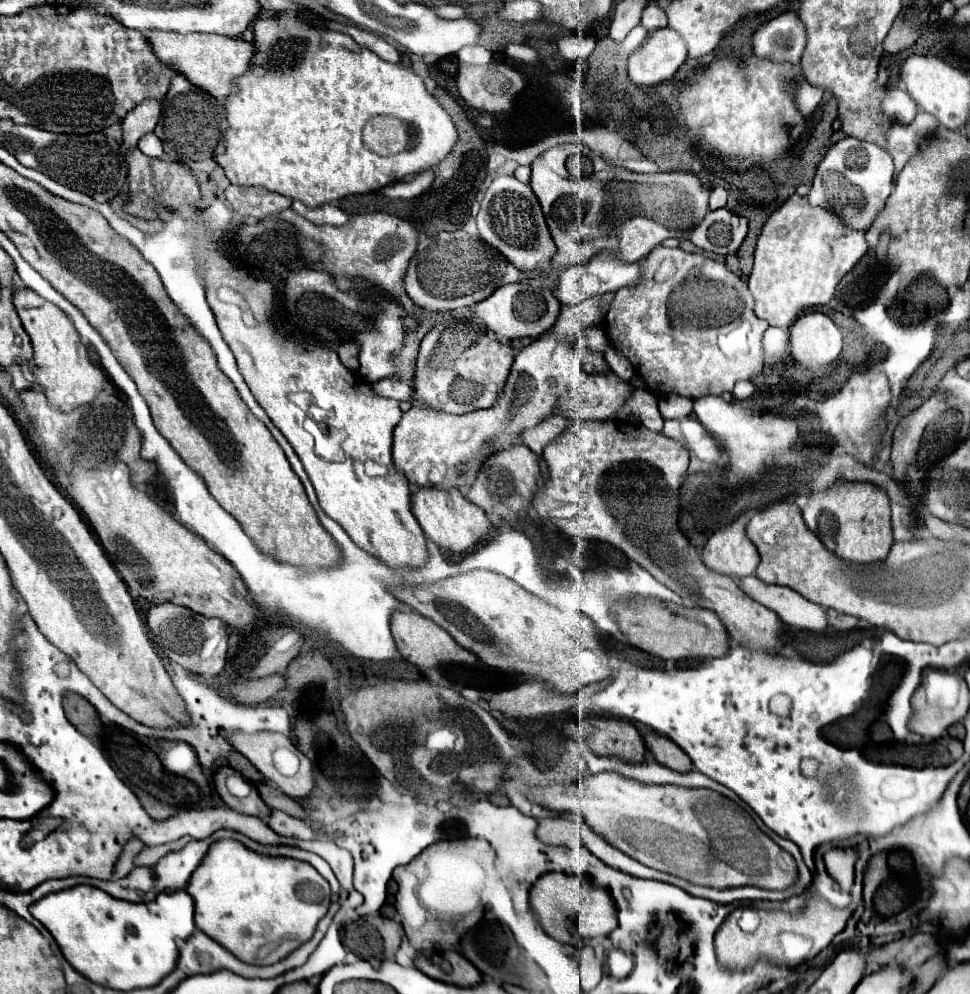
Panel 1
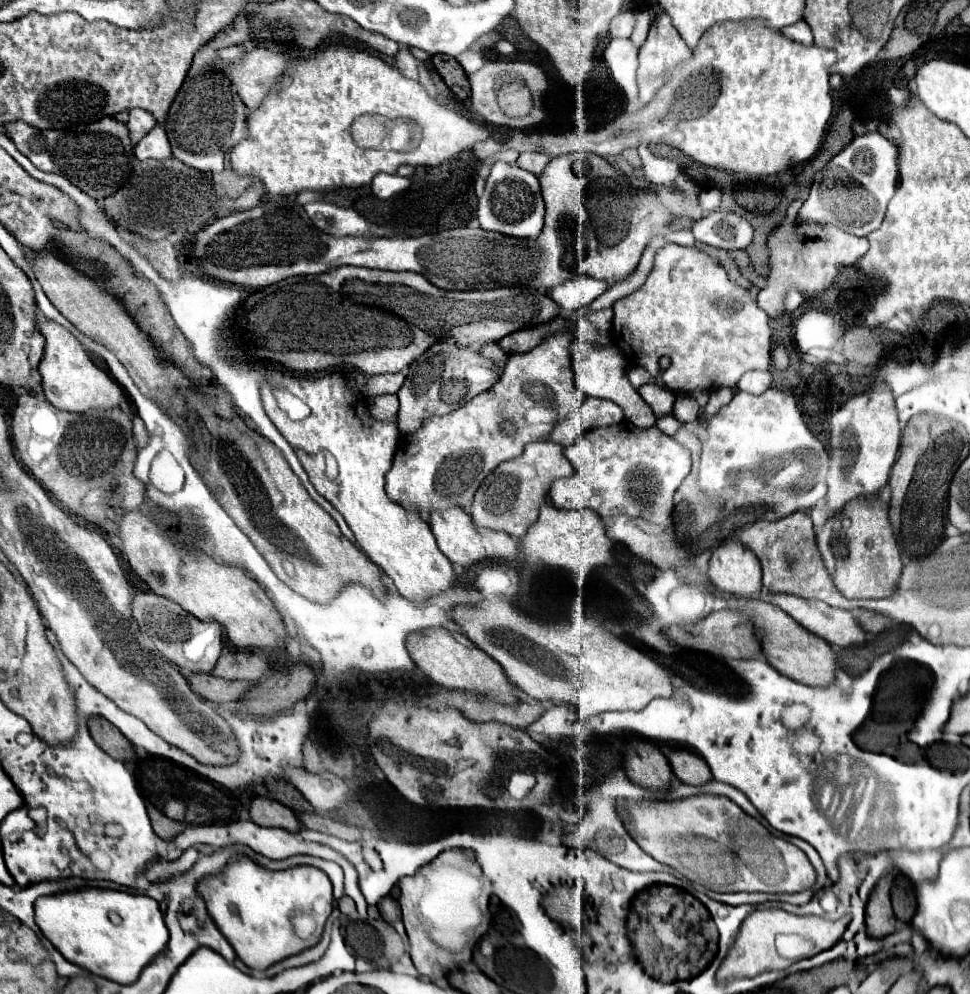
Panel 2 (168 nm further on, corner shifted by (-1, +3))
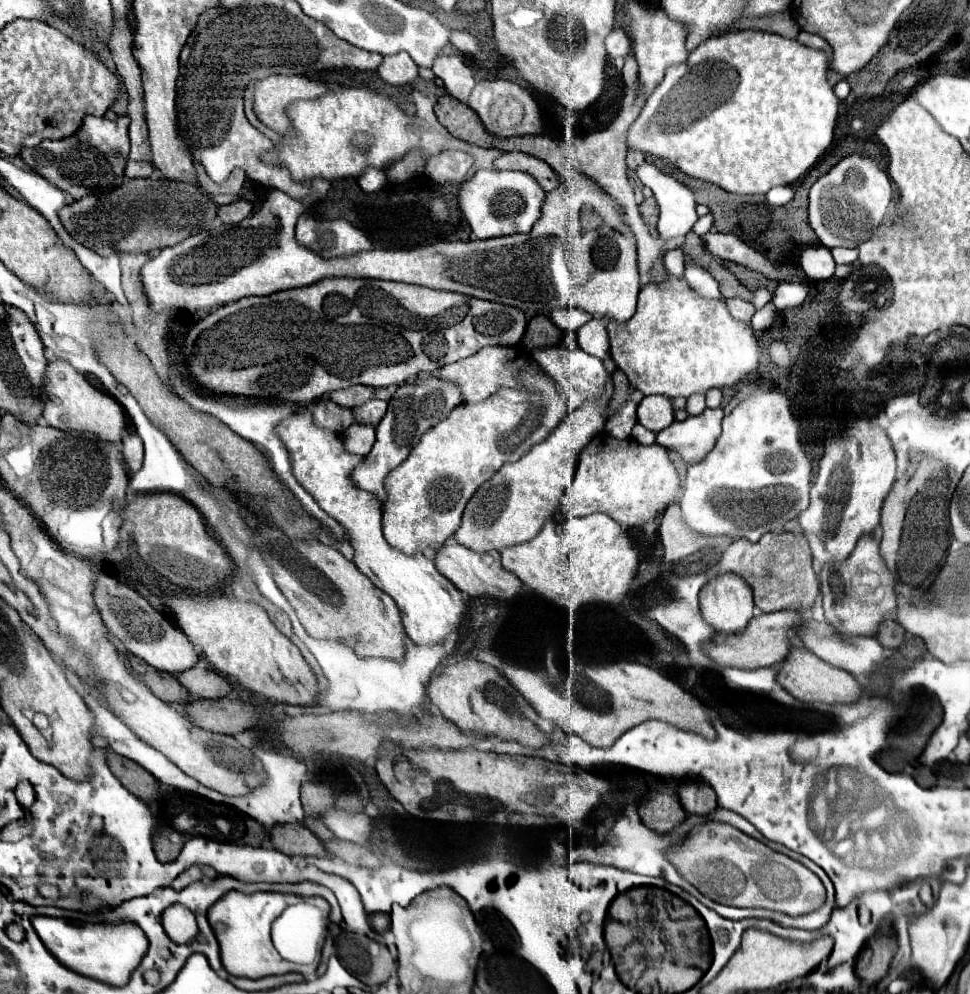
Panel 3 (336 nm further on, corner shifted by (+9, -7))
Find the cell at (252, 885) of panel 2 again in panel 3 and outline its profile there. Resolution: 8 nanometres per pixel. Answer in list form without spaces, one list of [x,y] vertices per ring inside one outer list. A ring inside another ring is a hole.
[[[229,890],[223,900],[217,900],[209,912],[207,920],[219,940],[219,952],[221,952],[221,962],[225,970],[231,976],[243,976],[243,978],[265,978],[273,974],[287,974],[287,972],[301,972],[305,976],[311,976],[315,972],[315,964],[311,966],[301,966],[287,962],[279,956],[271,942],[271,924],[273,920],[289,906],[297,902],[323,902],[323,910],[329,912],[329,906],[323,898],[313,896],[313,898],[303,898],[297,894],[281,894],[281,892],[255,892],[255,894],[243,894],[237,890]]]

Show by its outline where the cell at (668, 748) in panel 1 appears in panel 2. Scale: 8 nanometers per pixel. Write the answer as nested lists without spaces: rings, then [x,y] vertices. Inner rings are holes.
[[[673,750],[669,754],[669,762],[673,766],[673,774],[691,786],[703,786],[713,780],[713,774],[707,766],[707,762],[693,754],[691,750]]]

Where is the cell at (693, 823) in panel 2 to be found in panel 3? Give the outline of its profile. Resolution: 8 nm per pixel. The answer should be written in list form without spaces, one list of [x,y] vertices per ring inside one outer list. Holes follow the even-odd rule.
[[[715,820],[697,824],[681,844],[671,846],[667,856],[671,856],[671,864],[679,868],[679,874],[689,884],[719,904],[767,908],[799,916],[819,908],[825,902],[825,888],[809,868],[767,848],[759,840],[731,828],[729,824],[719,824]]]

